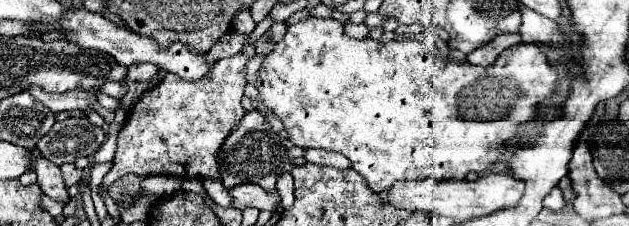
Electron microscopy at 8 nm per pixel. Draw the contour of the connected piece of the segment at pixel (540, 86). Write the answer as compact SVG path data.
M307 17L295 25L287 27L287 33L283 39L275 45L275 49L263 59L255 87L259 91L259 99L265 103L265 107L283 121L283 129L289 137L289 141L297 147L309 149L327 149L343 153L351 161L351 169L355 169L373 191L385 191L385 187L391 187L395 181L401 179L465 179L467 173L483 173L491 163L505 161L509 157L509 145L505 145L517 131L519 125L537 119L537 103L543 99L551 99L557 85L557 71L549 67L545 55L537 45L515 45L501 53L497 61L489 67L475 67L467 61L451 61L449 57L441 57L433 51L433 47L423 47L423 41L389 41L387 45L379 45L379 41L373 39L351 39L343 31L343 23L335 19L317 19Z

